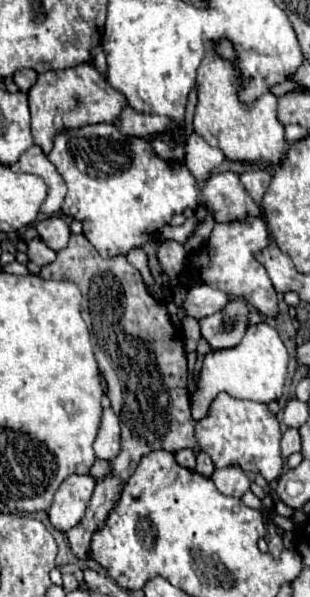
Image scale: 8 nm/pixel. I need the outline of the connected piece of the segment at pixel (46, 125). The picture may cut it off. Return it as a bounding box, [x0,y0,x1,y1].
[28,64,126,154]

